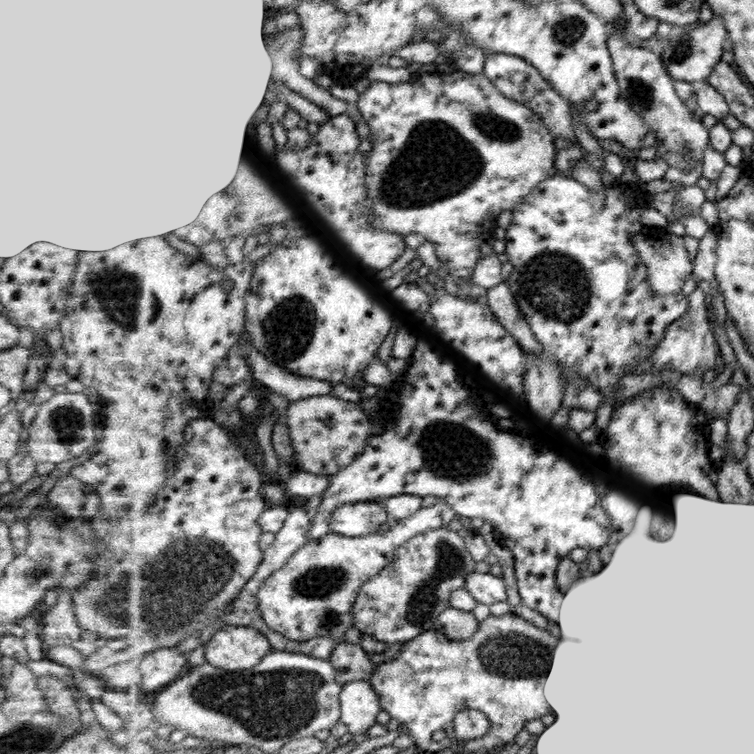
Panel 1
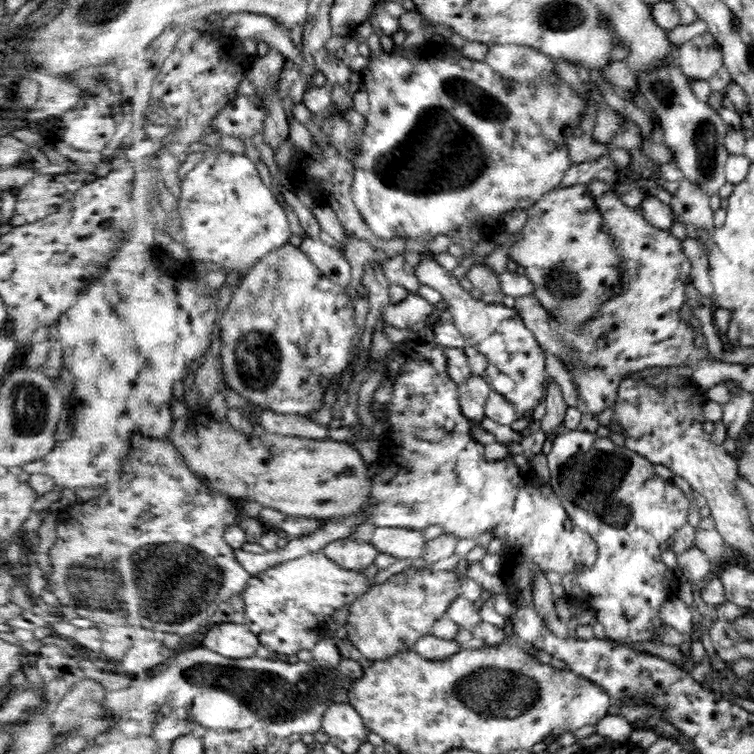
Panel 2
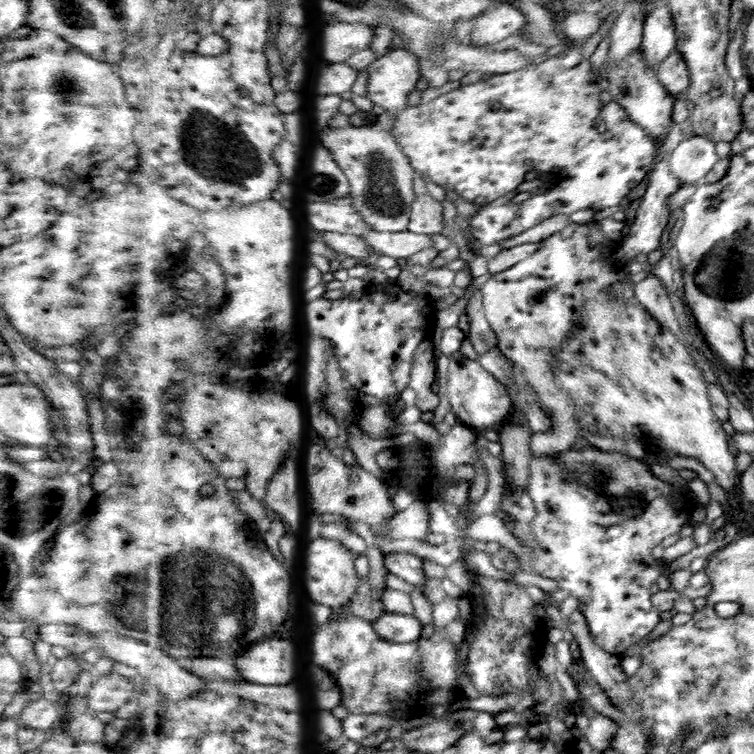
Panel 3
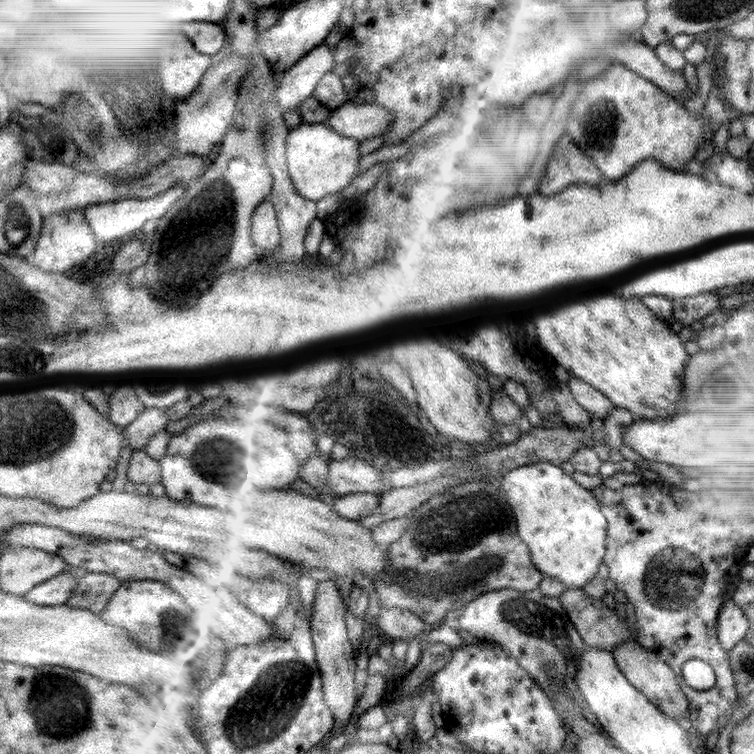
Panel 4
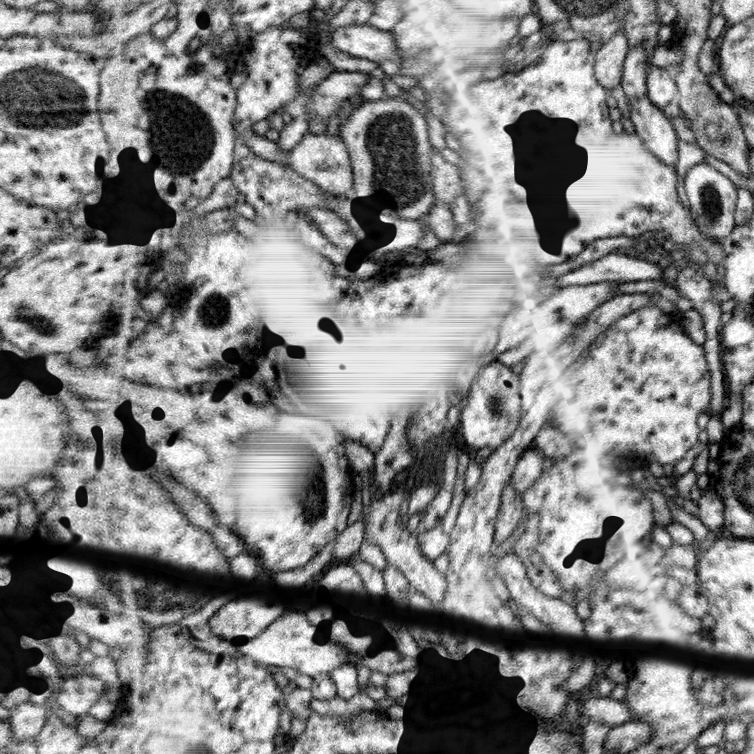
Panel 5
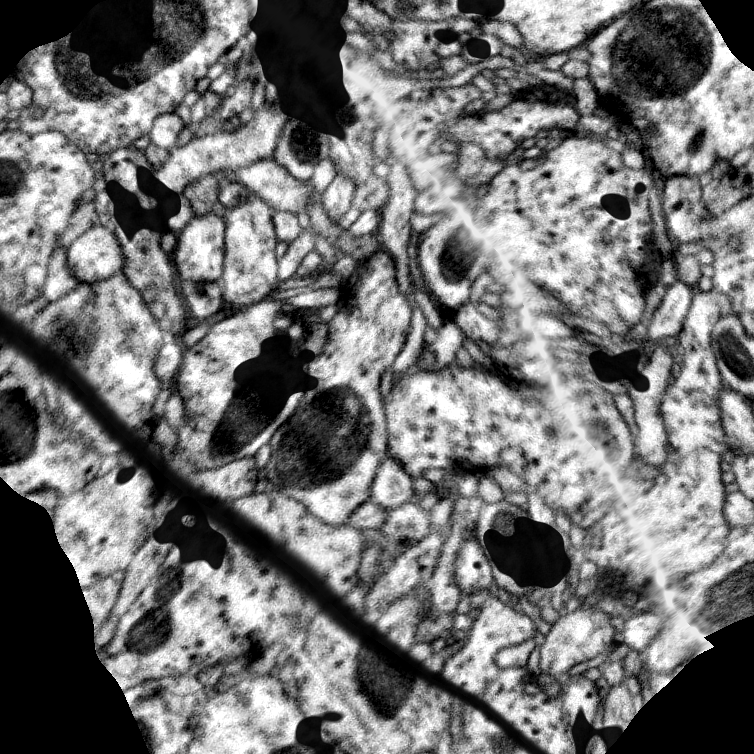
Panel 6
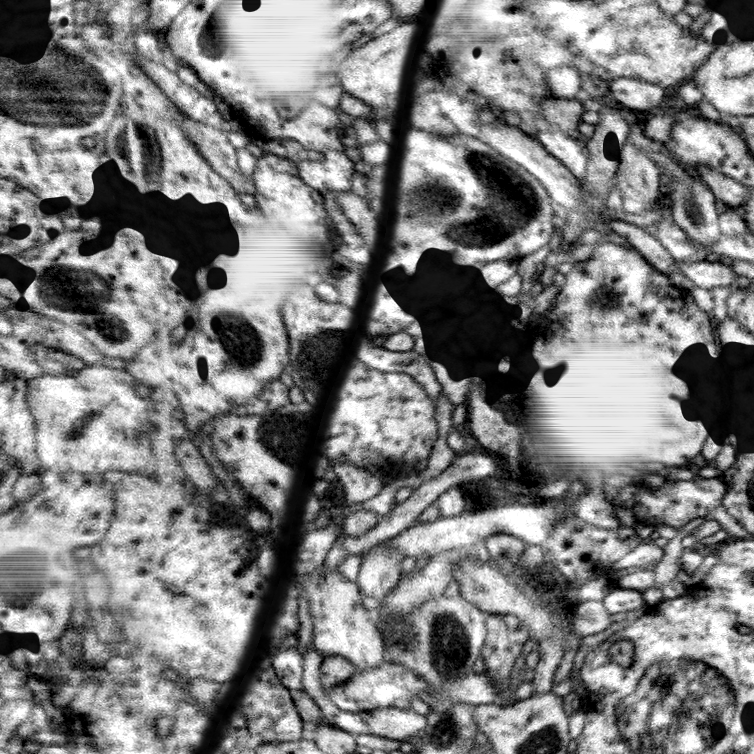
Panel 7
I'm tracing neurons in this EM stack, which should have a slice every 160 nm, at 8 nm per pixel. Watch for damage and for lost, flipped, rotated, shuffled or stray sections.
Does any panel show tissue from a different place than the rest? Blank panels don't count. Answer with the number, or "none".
4

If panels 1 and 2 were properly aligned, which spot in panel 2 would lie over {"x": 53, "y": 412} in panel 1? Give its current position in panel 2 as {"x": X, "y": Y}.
{"x": 31, "y": 412}

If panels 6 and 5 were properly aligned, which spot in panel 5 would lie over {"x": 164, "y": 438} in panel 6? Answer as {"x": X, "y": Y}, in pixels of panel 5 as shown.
{"x": 190, "y": 491}

